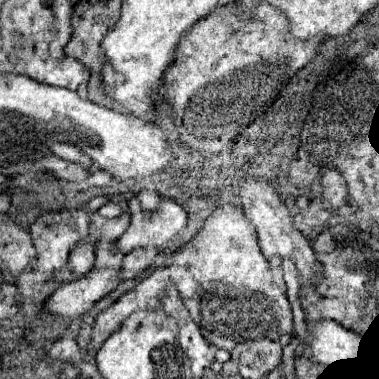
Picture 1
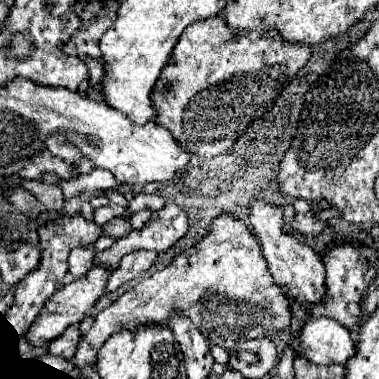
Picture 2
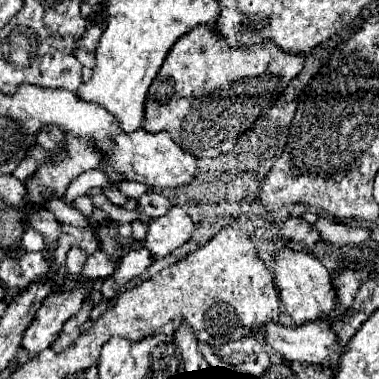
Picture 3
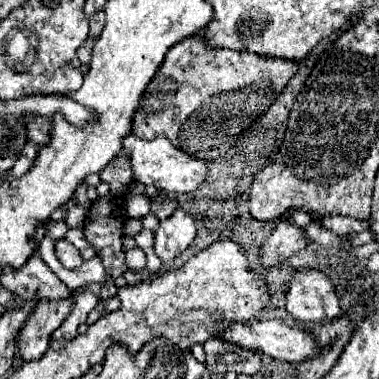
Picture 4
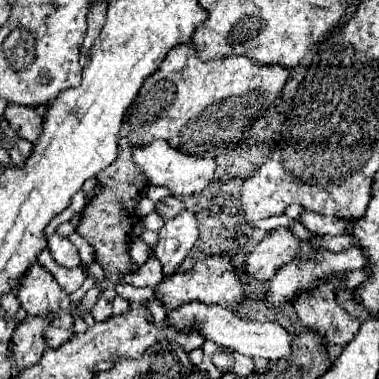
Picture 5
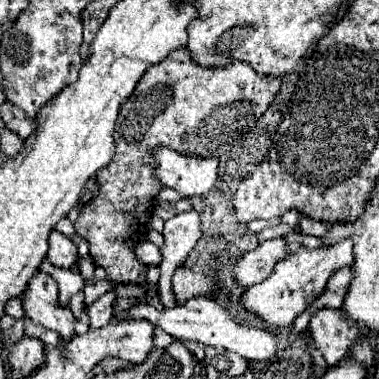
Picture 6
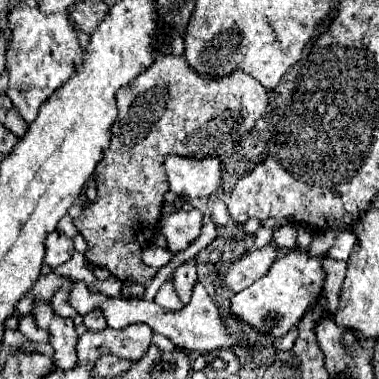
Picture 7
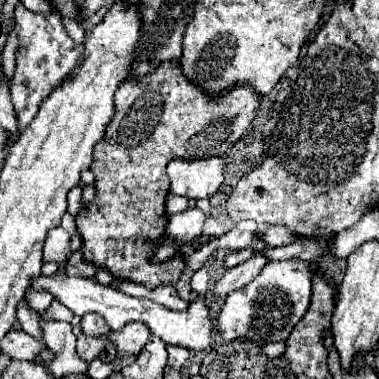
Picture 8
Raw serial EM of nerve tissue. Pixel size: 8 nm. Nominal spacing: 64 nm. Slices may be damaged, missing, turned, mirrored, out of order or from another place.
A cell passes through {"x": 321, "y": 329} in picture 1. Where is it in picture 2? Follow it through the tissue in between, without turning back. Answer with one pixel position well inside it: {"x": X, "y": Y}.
{"x": 323, "y": 341}

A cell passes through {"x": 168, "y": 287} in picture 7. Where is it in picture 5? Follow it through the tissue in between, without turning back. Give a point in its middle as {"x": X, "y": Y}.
{"x": 178, "y": 237}

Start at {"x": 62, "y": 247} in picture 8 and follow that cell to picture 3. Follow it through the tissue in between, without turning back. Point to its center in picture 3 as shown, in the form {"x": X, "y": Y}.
{"x": 77, "y": 259}

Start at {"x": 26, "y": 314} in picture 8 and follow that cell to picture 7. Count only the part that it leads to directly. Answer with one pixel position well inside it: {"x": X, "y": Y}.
{"x": 32, "y": 331}

